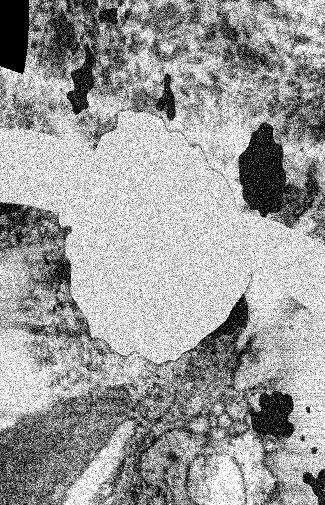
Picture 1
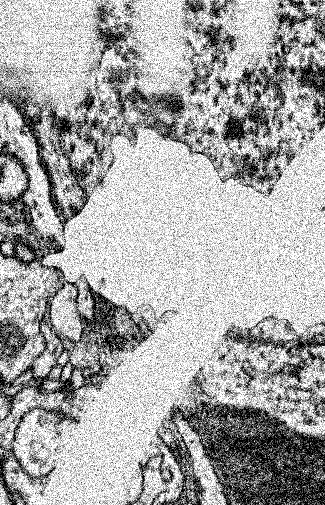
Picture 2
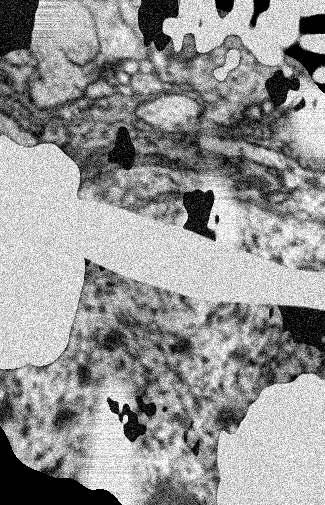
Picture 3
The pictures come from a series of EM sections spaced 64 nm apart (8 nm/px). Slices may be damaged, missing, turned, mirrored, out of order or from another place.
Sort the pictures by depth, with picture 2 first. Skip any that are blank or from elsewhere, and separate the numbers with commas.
2, 1, 3

